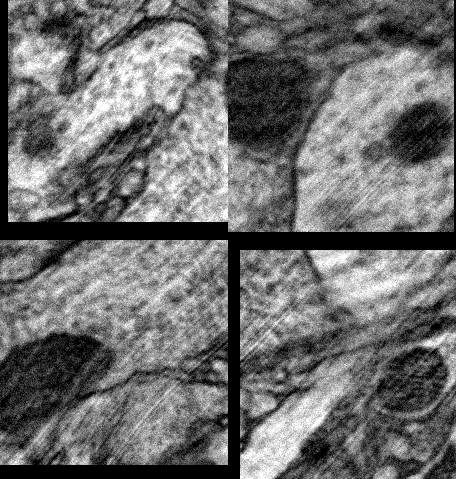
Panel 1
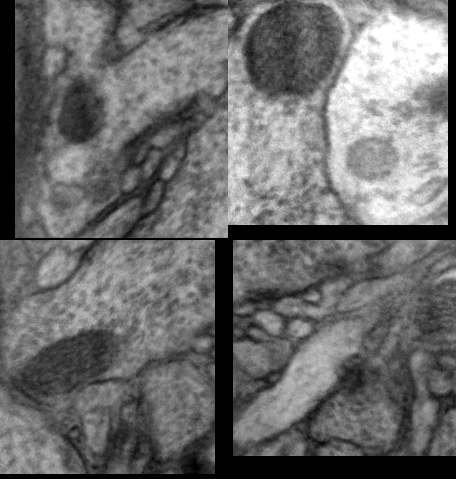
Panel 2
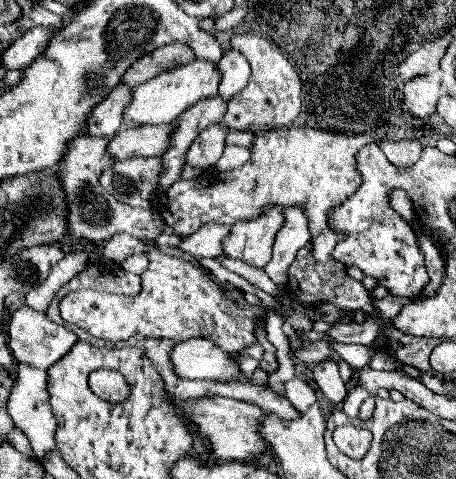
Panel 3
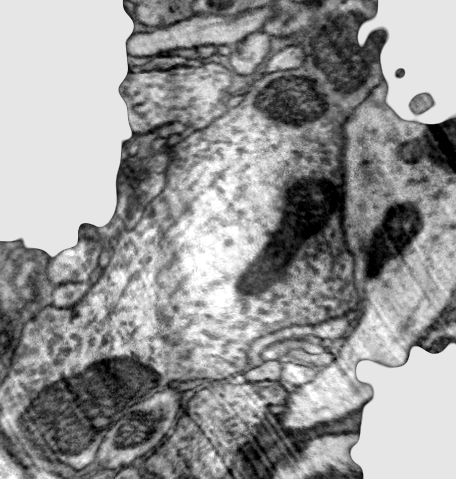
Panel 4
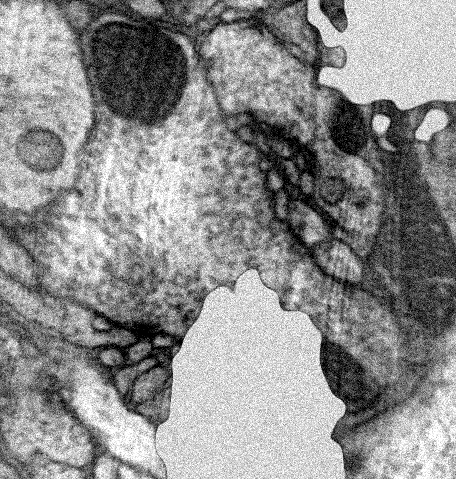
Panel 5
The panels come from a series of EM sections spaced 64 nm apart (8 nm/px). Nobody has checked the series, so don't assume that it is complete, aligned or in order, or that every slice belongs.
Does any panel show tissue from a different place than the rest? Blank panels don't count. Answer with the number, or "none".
3

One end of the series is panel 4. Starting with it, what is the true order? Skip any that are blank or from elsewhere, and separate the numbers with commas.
4, 1, 2, 5

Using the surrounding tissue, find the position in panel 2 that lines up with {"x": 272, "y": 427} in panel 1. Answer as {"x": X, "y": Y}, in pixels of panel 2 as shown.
{"x": 309, "y": 352}

